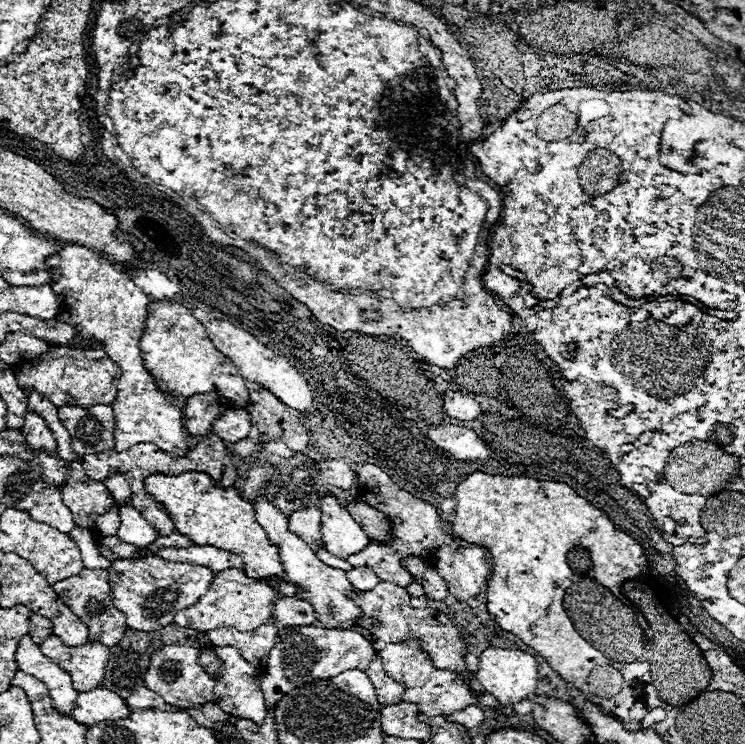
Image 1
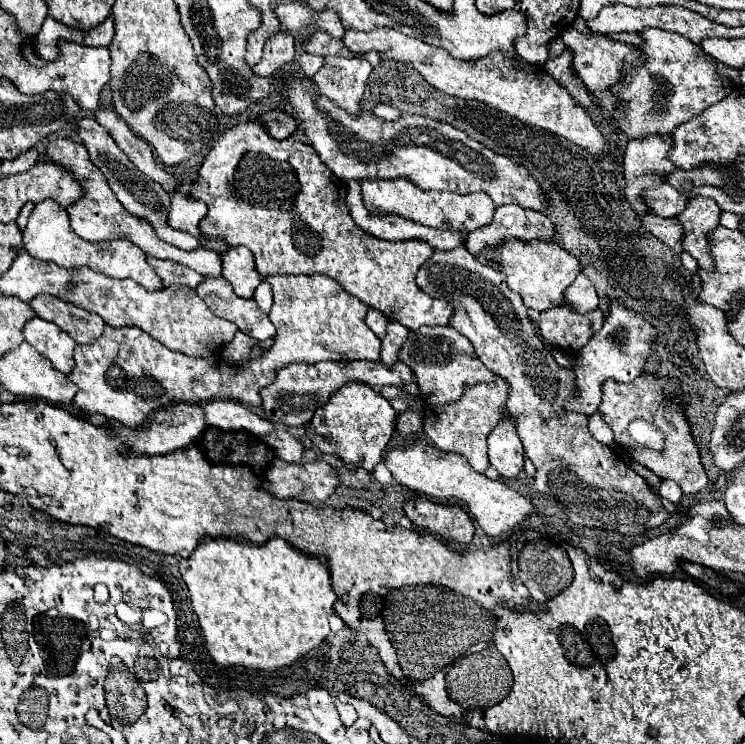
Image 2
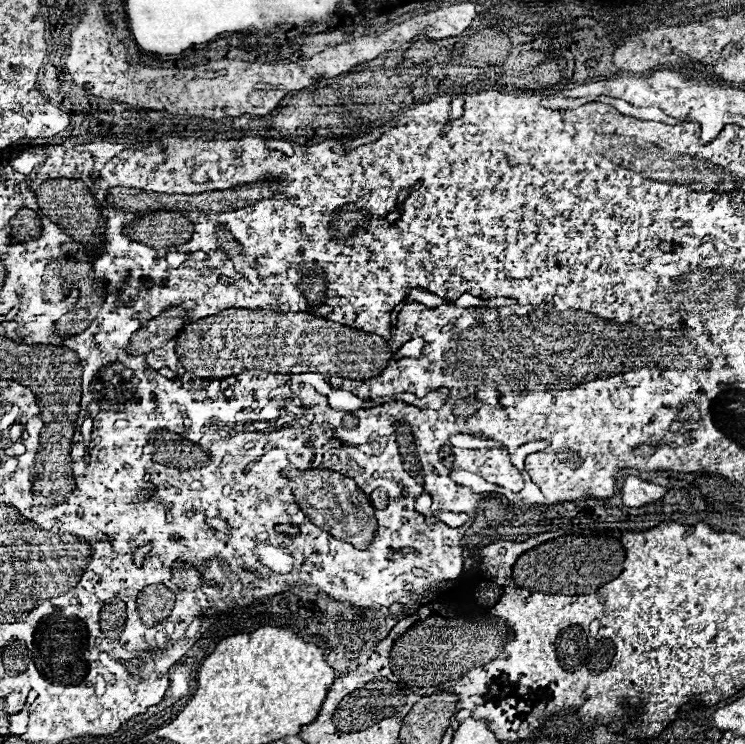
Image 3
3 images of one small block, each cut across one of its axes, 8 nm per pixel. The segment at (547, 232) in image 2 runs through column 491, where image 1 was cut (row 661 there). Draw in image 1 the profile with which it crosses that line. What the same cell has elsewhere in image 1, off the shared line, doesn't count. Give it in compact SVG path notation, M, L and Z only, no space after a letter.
M216 646L214 652L216 652L216 656L224 662L224 674L222 674L222 678L216 682L216 690L214 690L216 698L214 698L214 702L216 702L224 712L228 712L228 714L232 714L232 716L246 718L246 720L252 720L252 722L256 722L256 724L262 724L264 718L266 718L266 714L268 714L268 710L266 710L266 704L264 704L262 688L260 688L260 682L262 682L260 670L258 670L254 664L246 662L234 646L224 646L224 648L218 648L218 646Z

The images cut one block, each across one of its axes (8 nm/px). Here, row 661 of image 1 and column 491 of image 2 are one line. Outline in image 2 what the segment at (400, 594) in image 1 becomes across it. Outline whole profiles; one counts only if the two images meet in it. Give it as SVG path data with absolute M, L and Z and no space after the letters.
M504 418L488 436L488 458L490 464L504 478L514 478L524 466L524 446L516 434L516 426L510 418Z

